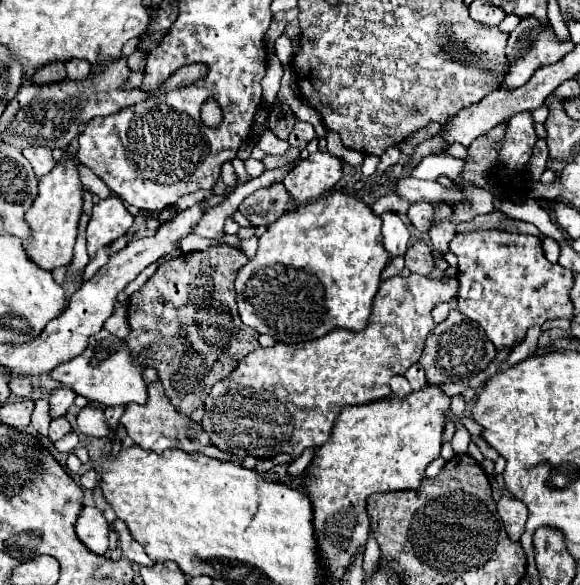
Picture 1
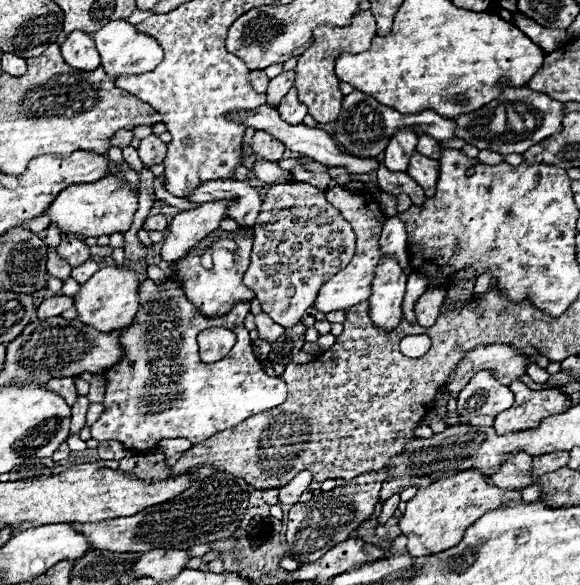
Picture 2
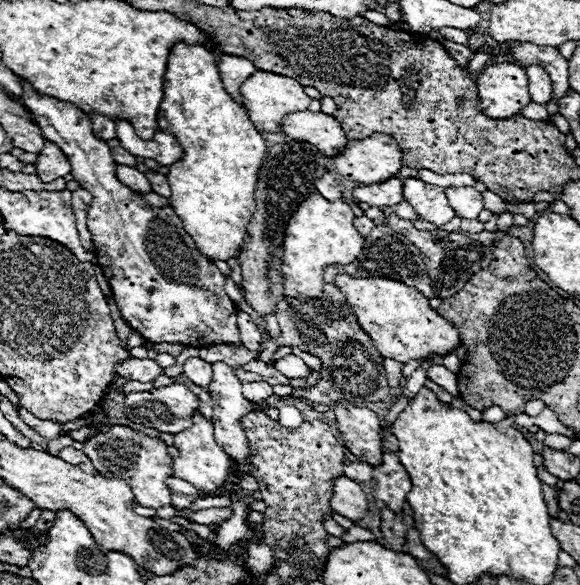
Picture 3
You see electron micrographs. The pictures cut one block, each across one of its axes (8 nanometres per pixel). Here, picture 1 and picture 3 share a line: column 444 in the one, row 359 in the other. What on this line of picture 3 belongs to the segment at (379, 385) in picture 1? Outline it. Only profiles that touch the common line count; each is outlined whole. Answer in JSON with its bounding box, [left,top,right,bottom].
[274,356,310,378]

